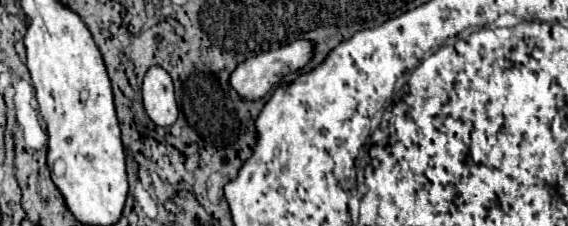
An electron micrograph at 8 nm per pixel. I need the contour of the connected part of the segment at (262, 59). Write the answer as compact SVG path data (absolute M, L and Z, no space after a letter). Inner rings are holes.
M294 40L294 42L286 44L286 46L282 46L278 52L264 52L260 56L248 58L248 60L244 60L240 64L240 68L236 68L232 72L230 84L246 100L262 98L270 88L274 88L282 80L282 76L288 76L292 72L302 70L314 58L314 48L316 48L316 44L312 40Z

